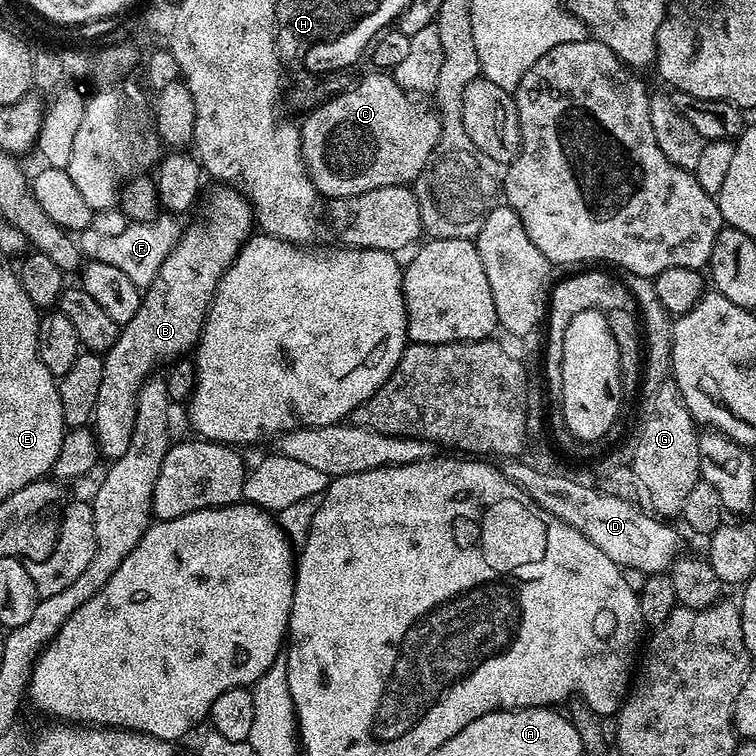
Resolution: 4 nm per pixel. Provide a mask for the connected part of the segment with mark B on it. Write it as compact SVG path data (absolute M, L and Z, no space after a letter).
M216 186L208 196L204 217L181 231L180 240L162 262L162 270L158 270L158 278L143 289L138 314L122 325L114 346L103 353L102 383L91 423L99 455L103 459L105 456L105 461L122 458L126 446L130 446L138 390L145 380L195 349L224 271L253 232L252 205L244 193L231 186Z

